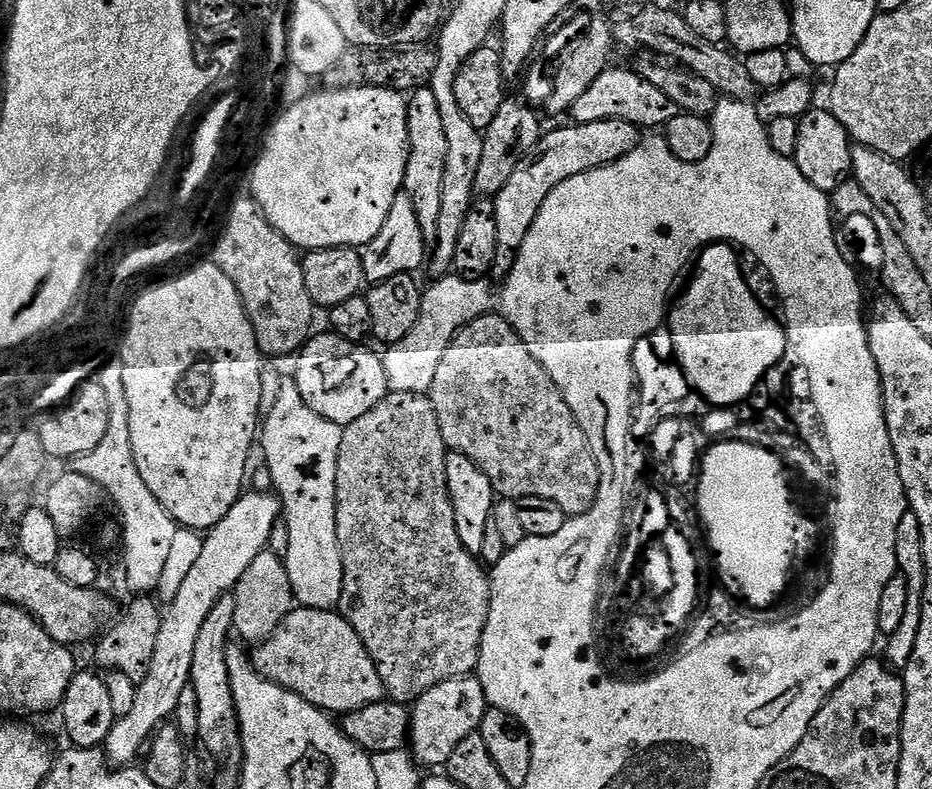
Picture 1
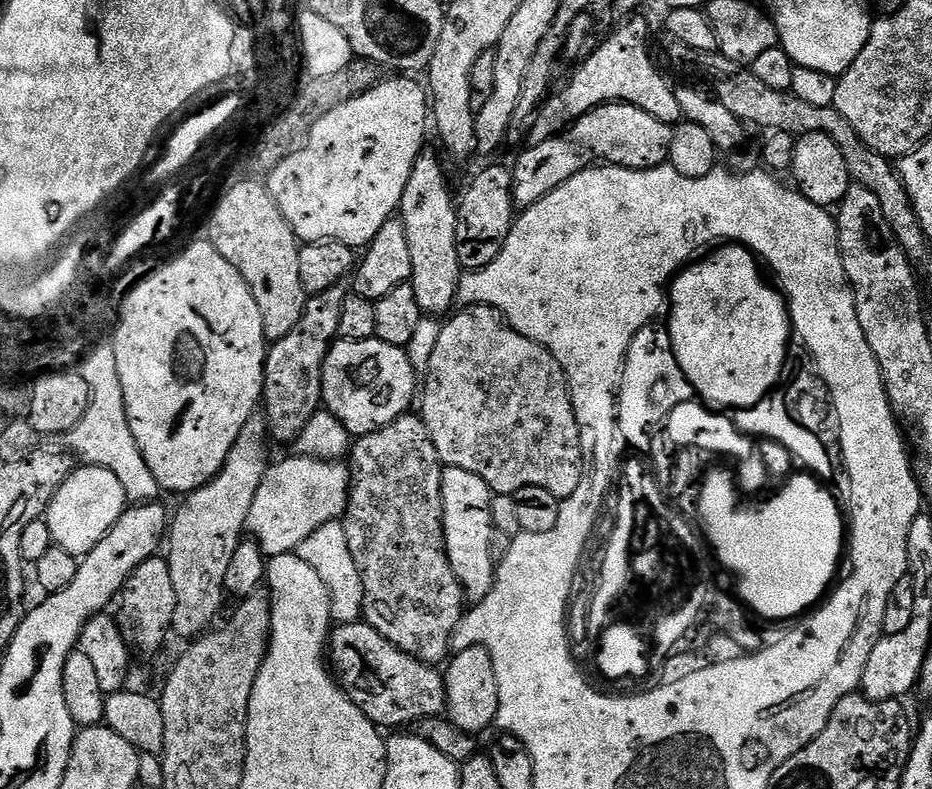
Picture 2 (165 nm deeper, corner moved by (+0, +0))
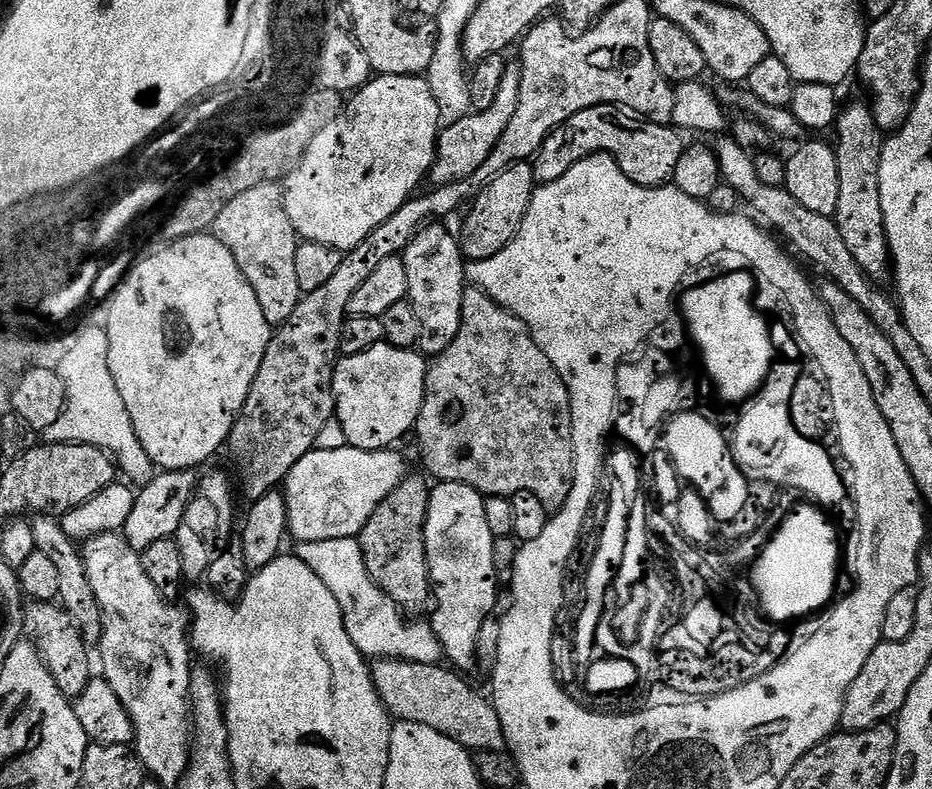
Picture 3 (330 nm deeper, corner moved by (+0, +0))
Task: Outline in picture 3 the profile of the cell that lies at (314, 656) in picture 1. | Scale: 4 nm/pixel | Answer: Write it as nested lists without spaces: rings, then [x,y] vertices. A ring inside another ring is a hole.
[[[377,659],[371,665],[372,681],[386,706],[388,715],[397,721],[418,722],[454,738],[473,753],[505,751],[504,731],[496,706],[487,695],[475,692],[459,671],[443,663],[422,665],[418,662]]]

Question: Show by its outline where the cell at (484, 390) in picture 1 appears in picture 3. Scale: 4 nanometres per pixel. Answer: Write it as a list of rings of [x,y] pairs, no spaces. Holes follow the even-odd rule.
[[[475,286],[465,287],[462,298],[462,326],[458,326],[458,338],[442,350],[429,363],[426,374],[426,386],[424,387],[424,401],[422,410],[416,419],[414,437],[420,443],[420,456],[424,459],[423,471],[436,482],[462,482],[474,490],[481,492],[485,498],[490,496],[511,497],[519,492],[532,492],[546,506],[549,514],[561,512],[566,506],[566,498],[570,498],[572,489],[572,475],[576,472],[576,455],[574,454],[574,442],[572,441],[572,407],[570,406],[570,394],[554,366],[550,366],[550,358],[538,350],[530,330],[513,312],[498,306],[484,293],[481,288]]]

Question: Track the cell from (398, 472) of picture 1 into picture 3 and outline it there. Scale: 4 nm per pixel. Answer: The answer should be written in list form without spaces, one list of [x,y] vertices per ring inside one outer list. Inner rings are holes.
[[[405,475],[390,498],[370,514],[370,522],[366,522],[358,537],[370,578],[401,610],[422,607],[429,603],[432,594],[424,537],[430,484],[420,476]]]

